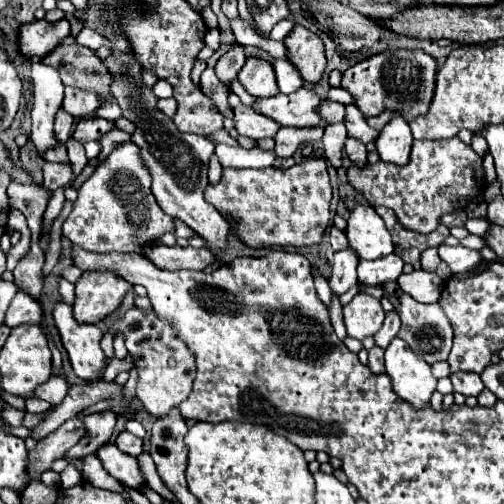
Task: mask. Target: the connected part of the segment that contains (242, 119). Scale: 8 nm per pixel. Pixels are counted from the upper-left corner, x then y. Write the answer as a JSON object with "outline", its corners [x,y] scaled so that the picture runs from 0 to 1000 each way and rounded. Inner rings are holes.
{"outline":[[[480,204],[472,212],[464,212],[464,252],[476,268],[488,268],[504,280],[524,276],[524,272],[544,272],[556,256],[556,248],[548,240],[540,240],[536,232],[524,232],[520,224],[512,224],[500,212],[488,212]]]}

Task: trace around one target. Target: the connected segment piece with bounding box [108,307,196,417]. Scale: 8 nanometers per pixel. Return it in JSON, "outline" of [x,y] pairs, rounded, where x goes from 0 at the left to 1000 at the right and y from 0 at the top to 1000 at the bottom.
{"outline":[[[262,609],[238,629],[238,637],[214,649],[214,661],[222,669],[230,665],[246,669],[250,692],[266,712],[266,728],[274,732],[274,764],[270,764],[274,792],[306,827],[329,823],[341,808],[357,804],[377,784],[381,756],[389,748],[389,708],[365,685],[365,677],[353,677],[333,637],[313,629],[306,617]]]}

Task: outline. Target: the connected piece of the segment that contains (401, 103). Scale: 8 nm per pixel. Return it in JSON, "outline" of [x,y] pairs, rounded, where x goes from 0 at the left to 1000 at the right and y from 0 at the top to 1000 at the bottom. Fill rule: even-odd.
{"outline":[[[770,97],[683,141],[679,177],[702,192],[706,212],[726,232],[746,232],[762,216],[778,216],[790,220],[806,240],[817,240],[817,232],[837,232],[849,224],[849,208],[857,204],[857,185],[865,173],[865,141],[865,117],[833,97]]]}

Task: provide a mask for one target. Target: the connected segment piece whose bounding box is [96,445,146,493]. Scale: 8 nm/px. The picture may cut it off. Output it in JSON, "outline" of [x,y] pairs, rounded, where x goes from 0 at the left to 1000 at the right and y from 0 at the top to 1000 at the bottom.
{"outline":[[[202,883],[190,903],[202,915],[206,931],[226,950],[234,950],[242,962],[282,978],[282,970],[290,966],[290,954],[286,954],[282,931],[266,907],[242,899],[238,891],[230,891],[230,883]]]}

